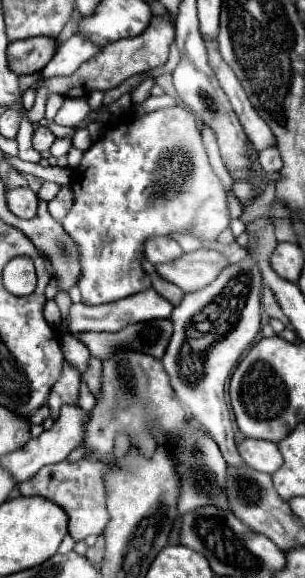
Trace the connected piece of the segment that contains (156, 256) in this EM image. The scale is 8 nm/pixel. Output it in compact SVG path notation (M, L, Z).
M156 237L156 239L148 239L148 243L144 245L144 253L148 257L148 261L152 265L162 265L162 263L172 263L176 261L180 255L184 255L182 247L170 239L170 237Z

